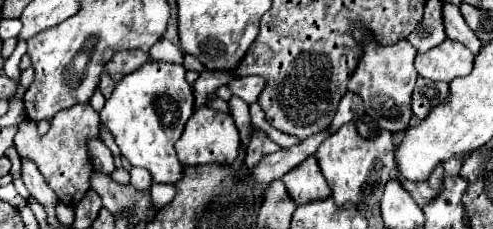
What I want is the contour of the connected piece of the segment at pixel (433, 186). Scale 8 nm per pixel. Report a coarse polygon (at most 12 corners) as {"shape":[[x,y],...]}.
{"shape":[[442,165],[426,181],[416,183],[404,177],[402,187],[420,207],[442,191]]}

